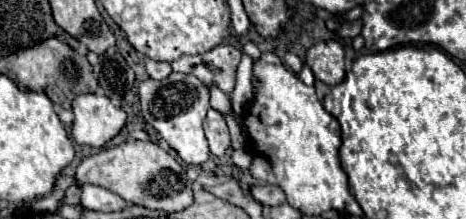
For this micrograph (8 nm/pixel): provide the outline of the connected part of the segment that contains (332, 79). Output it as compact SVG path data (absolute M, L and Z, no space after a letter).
M335 39L315 43L307 51L305 63L311 67L315 79L327 85L337 85L345 77L345 51Z

